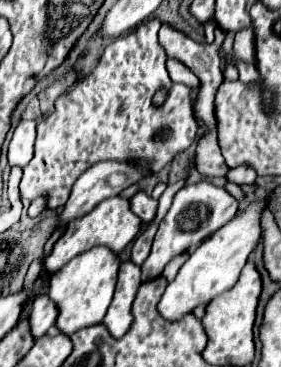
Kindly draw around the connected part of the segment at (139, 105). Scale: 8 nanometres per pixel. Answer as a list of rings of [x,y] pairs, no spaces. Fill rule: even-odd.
[[[149,19],[141,23],[135,33],[109,43],[99,65],[71,91],[61,95],[55,103],[55,111],[37,123],[35,157],[23,169],[19,183],[23,199],[33,201],[45,197],[45,207],[55,211],[67,203],[77,177],[97,161],[149,159],[153,161],[153,169],[161,171],[179,151],[185,151],[195,141],[199,125],[191,111],[191,89],[187,85],[171,85],[165,105],[151,105],[153,93],[161,89],[161,85],[169,85],[169,77],[165,69],[165,49],[157,41],[157,31],[147,27],[161,27],[161,21]],[[133,71],[137,71],[137,79],[123,81]],[[163,131],[167,131],[167,137],[157,141],[157,135]]]

